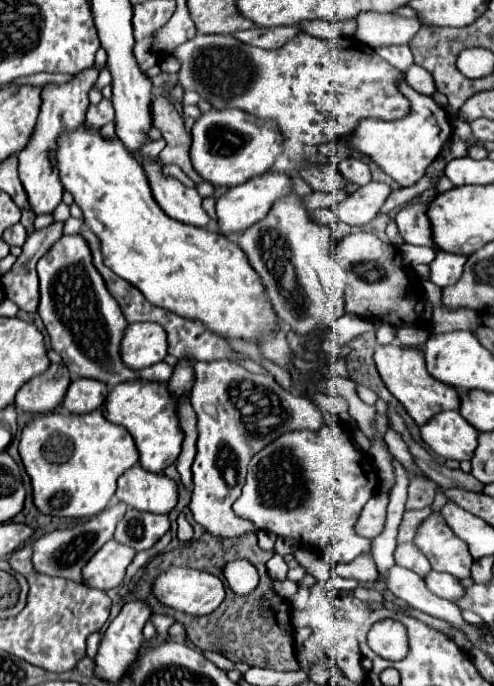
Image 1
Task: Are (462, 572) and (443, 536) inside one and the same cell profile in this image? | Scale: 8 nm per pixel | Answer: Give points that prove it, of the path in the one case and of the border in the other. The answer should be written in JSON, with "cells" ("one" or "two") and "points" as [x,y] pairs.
{"cells":"one","points":[[444,551]]}

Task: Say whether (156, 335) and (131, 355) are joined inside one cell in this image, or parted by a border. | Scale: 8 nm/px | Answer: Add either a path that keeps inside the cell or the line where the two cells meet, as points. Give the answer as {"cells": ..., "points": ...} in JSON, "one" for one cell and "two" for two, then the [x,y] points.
{"cells":"one","points":[[134,363]]}

